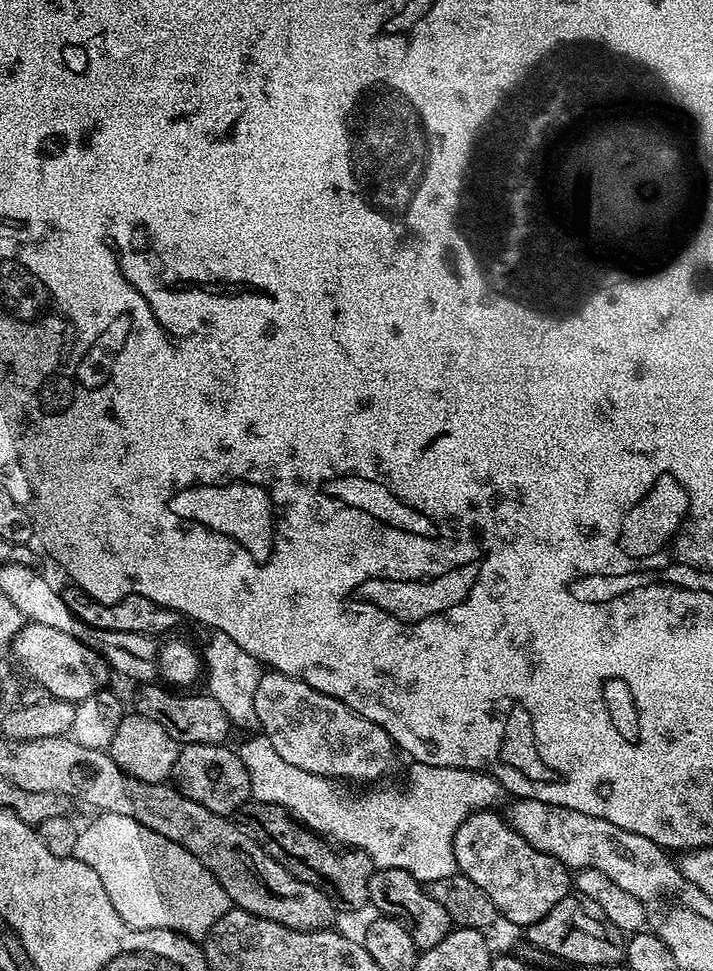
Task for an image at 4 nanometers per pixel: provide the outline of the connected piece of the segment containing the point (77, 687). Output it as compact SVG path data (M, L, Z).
M25 623L22 630L18 630L16 637L12 639L11 655L16 655L16 660L21 664L23 675L29 680L36 681L44 687L45 693L54 700L70 700L79 702L95 692L102 691L109 687L108 676L110 669L103 658L90 646L78 642L78 638L70 638L70 634L62 634L62 630L53 630L51 626L41 624Z

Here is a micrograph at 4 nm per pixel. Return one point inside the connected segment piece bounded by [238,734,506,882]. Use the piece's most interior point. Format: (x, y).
(412, 828)

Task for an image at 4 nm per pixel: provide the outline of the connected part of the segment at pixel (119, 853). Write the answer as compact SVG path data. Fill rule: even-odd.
M99 813L88 825L83 825L78 834L78 843L74 846L77 860L86 862L90 870L102 878L102 886L106 886L106 894L110 894L110 902L114 902L114 910L118 910L118 918L135 928L154 930L165 928L180 932L184 936L203 938L226 914L230 901L226 890L217 882L216 876L194 854L190 854L182 846L170 842L170 838L162 838L162 834L154 834L154 830L146 830L134 818L125 818L122 814Z

